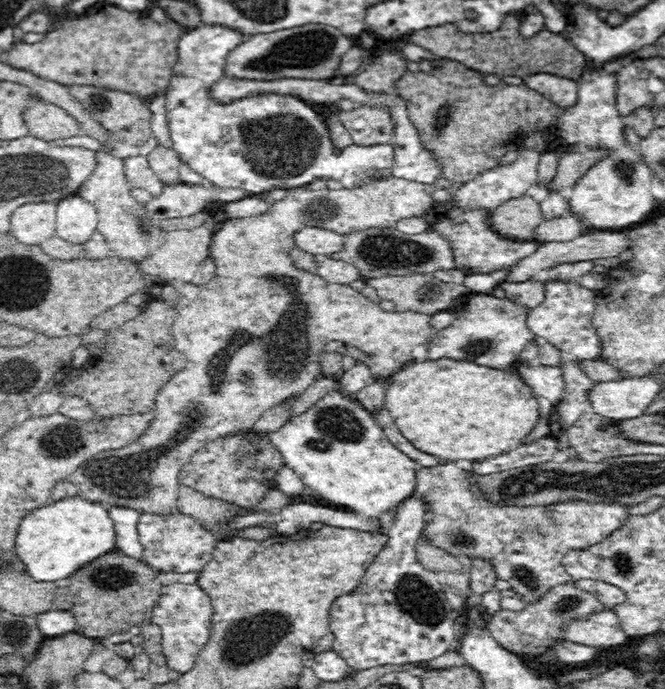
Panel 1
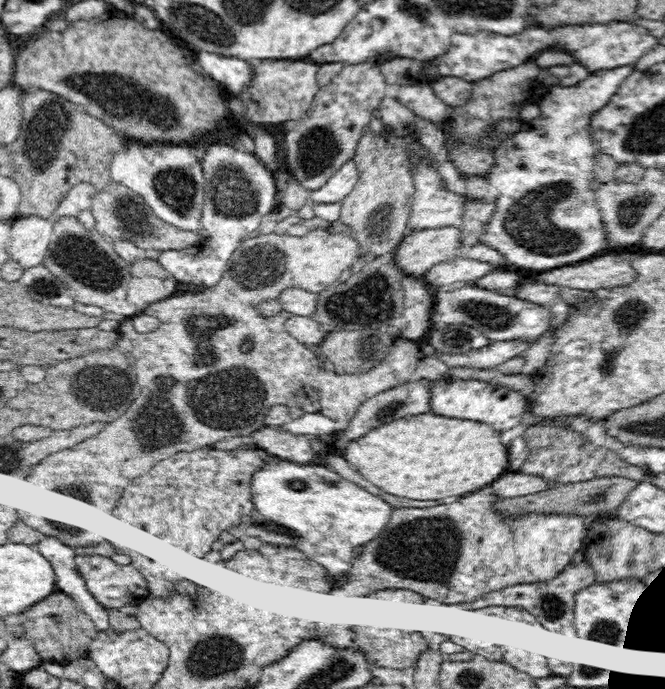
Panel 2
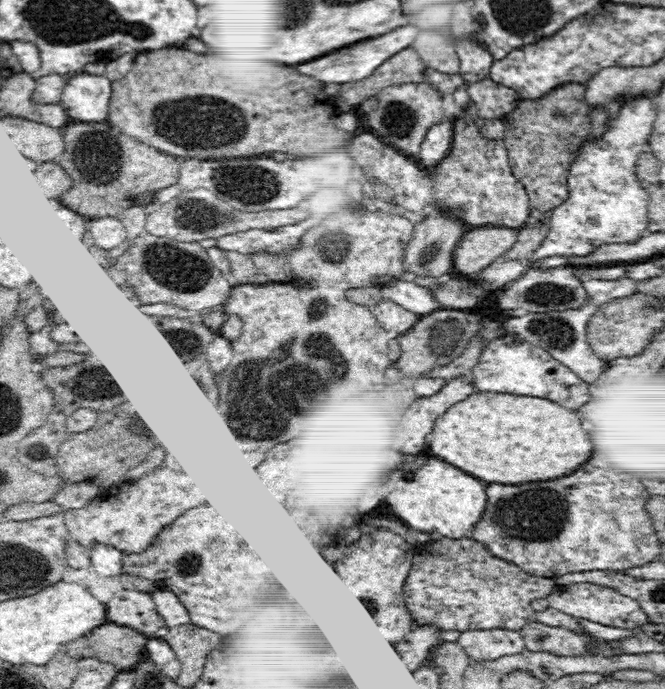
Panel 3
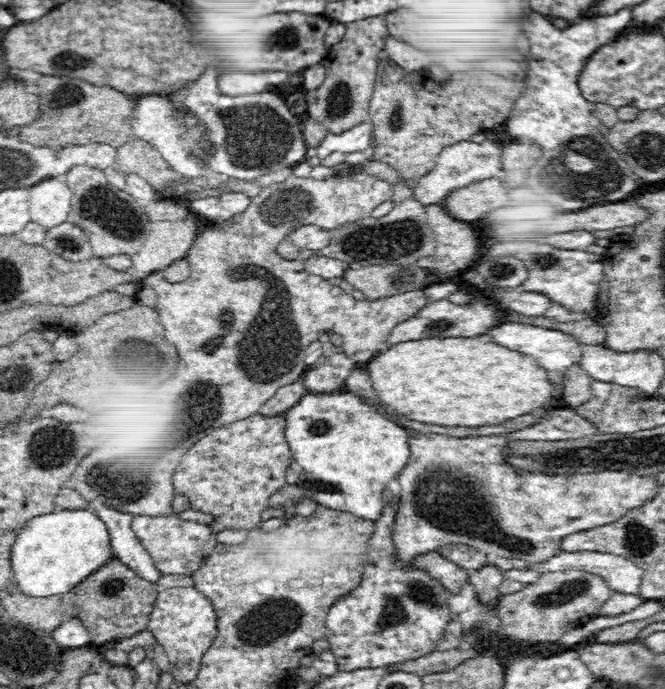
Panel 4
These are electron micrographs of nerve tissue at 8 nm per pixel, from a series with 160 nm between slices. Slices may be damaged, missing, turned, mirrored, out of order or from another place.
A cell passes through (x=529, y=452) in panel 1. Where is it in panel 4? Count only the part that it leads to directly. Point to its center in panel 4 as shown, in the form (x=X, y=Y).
(x=564, y=425)

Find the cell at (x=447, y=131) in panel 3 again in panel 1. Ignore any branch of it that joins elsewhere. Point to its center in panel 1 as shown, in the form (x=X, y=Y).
(x=267, y=142)

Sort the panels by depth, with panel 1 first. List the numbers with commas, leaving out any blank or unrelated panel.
1, 4, 2, 3

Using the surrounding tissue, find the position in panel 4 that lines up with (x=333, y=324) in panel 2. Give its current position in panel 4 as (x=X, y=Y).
(x=365, y=264)

